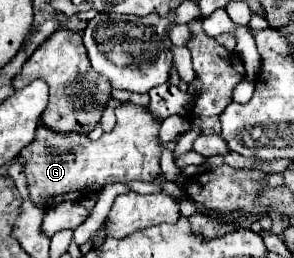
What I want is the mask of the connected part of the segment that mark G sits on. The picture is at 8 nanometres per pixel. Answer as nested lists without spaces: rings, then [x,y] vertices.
[[[121,104],[115,108],[117,124],[111,132],[99,140],[91,140],[87,134],[65,132],[59,134],[47,126],[39,126],[35,140],[21,150],[25,160],[27,190],[31,202],[39,208],[47,208],[49,200],[61,196],[63,200],[81,200],[85,194],[99,192],[109,182],[153,182],[159,176],[161,146],[157,142],[159,122],[147,108],[135,104]]]

